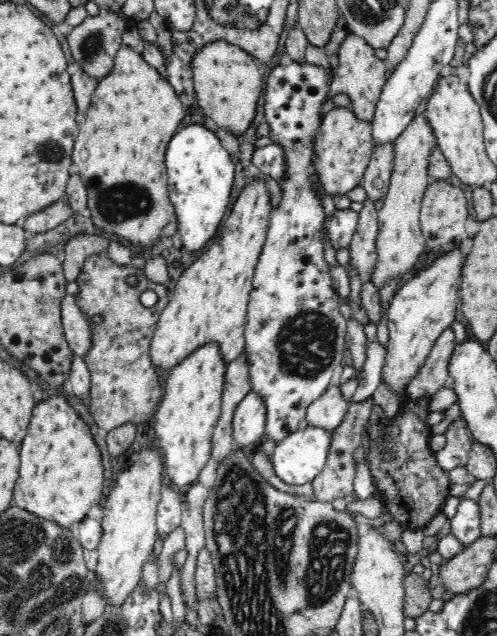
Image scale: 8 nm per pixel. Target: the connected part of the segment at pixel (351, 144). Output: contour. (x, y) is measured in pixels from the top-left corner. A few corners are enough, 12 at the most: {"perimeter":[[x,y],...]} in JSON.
{"perimeter":[[347,108],[323,116],[311,169],[325,193],[360,185],[374,151],[371,122]]}

